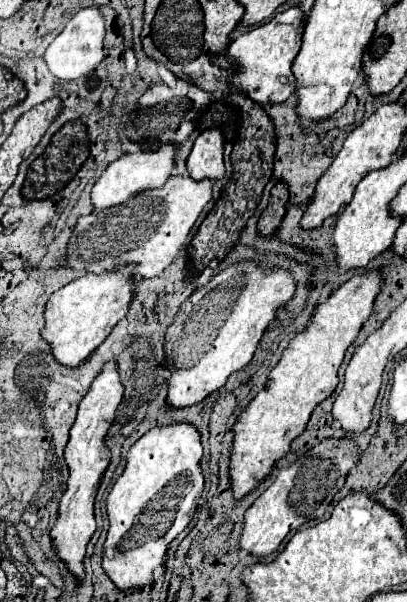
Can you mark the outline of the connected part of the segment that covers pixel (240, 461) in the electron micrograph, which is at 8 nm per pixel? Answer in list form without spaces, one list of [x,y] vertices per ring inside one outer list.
[[[379,271],[353,275],[345,285],[341,285],[323,305],[317,307],[305,331],[291,339],[279,363],[271,369],[265,389],[259,391],[239,413],[233,427],[235,437],[229,455],[229,479],[235,499],[243,499],[271,475],[275,461],[285,457],[291,441],[305,431],[313,409],[335,391],[339,381],[337,369],[363,321],[369,317],[379,287]]]

